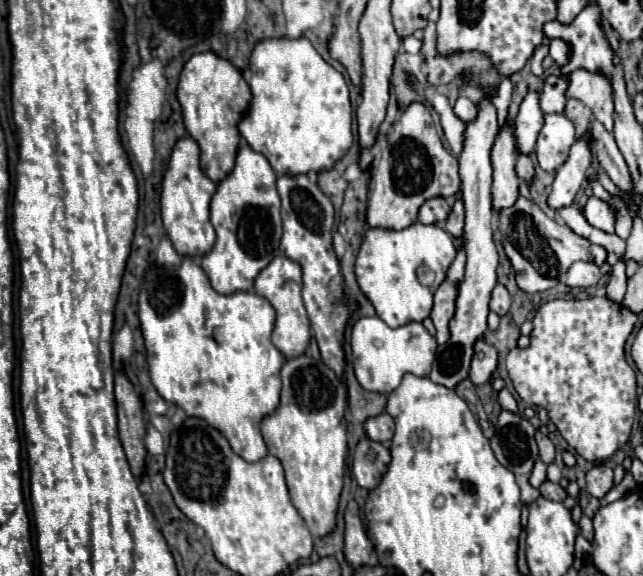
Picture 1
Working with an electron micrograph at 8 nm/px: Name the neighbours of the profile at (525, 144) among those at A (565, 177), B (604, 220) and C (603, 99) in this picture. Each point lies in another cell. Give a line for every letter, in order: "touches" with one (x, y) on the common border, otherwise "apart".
A: apart
B: apart
C: apart

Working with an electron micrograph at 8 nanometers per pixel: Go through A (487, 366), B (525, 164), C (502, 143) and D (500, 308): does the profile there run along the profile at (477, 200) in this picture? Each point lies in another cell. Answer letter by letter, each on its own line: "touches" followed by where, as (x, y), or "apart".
A: touches (472, 354)
B: apart
C: touches (491, 171)
D: touches (490, 296)

